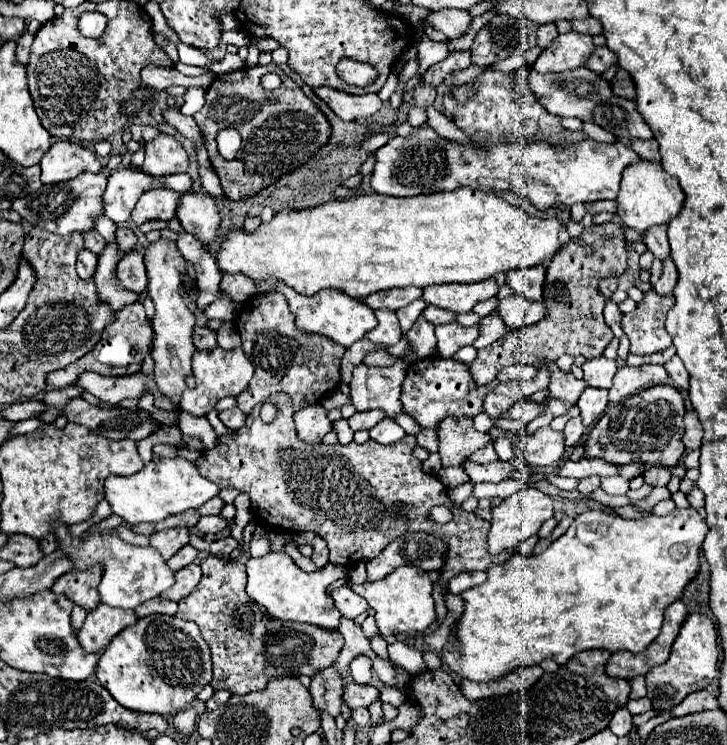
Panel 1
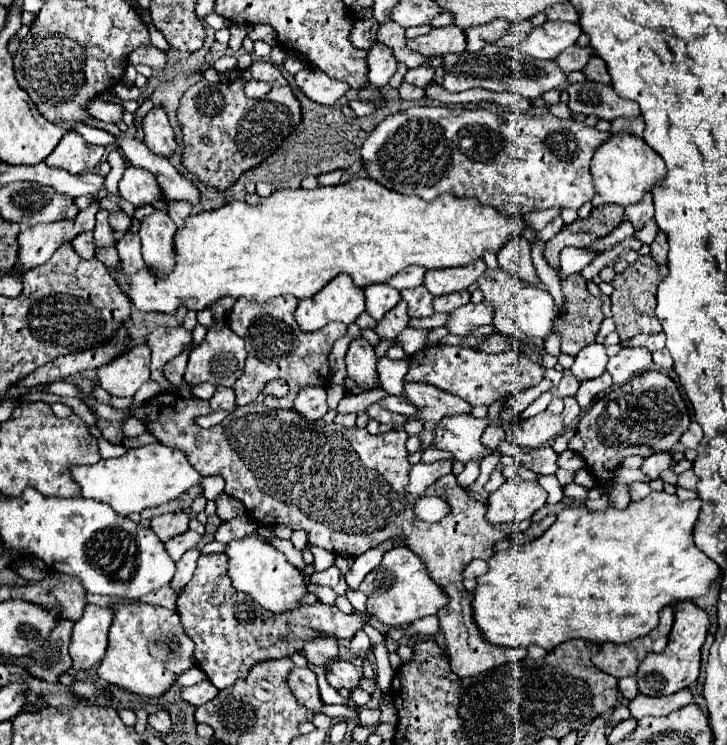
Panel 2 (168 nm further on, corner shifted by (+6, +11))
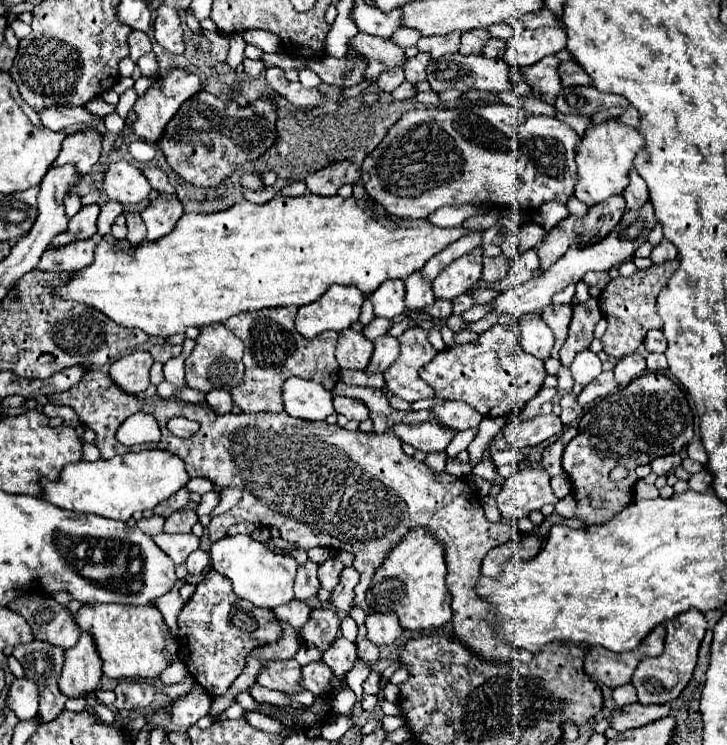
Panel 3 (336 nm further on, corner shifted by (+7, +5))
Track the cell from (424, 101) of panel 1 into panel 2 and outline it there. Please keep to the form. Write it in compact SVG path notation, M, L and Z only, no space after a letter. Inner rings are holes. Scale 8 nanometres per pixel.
M425 62L425 64L417 66L417 68L407 70L405 82L413 84L413 86L419 86L419 88L425 88L433 80L433 76L435 76L435 68L429 62Z

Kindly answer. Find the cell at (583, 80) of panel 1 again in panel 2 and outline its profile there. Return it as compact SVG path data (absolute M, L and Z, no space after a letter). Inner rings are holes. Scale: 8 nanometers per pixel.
M489 44L487 48L469 54L445 54L443 56L443 82L441 86L447 92L463 92L469 88L487 88L493 92L515 92L523 98L535 100L551 88L565 88L565 72L553 60L537 60L531 56L521 56L515 48L499 48Z

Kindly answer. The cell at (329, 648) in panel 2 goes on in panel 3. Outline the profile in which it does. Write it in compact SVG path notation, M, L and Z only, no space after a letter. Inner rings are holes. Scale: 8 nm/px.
M314 608L310 620L302 628L302 638L306 644L312 644L324 652L336 640L338 630L340 630L340 620L336 612L332 612L332 608Z

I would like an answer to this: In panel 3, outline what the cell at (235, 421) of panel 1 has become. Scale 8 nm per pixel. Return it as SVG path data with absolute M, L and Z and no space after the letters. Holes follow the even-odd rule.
M212 390L206 394L206 402L210 404L210 408L222 416L222 414L228 414L232 410L232 396L228 390Z

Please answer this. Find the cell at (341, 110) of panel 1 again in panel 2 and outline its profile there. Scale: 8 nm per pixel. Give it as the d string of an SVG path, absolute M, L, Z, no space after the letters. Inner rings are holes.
M305 68L297 72L295 84L309 100L315 100L317 104L325 104L325 106L335 106L337 100L349 90L349 84L329 78L325 72L319 72L315 68Z

